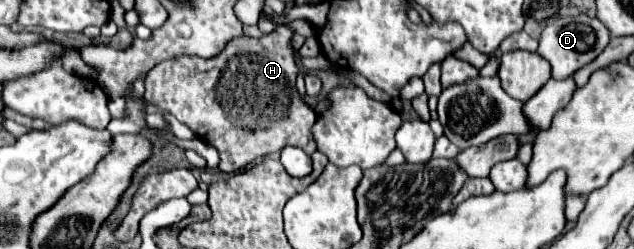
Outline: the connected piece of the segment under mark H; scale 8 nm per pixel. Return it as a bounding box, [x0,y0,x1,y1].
[145,25,317,173]

